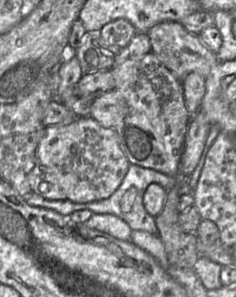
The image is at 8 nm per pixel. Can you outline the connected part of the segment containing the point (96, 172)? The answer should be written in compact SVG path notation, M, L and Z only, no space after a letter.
M90 116L79 117L67 125L45 128L35 152L29 183L31 192L45 199L89 203L110 197L121 184L129 166L114 129L103 127Z

